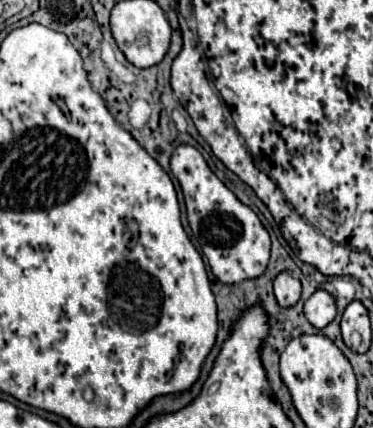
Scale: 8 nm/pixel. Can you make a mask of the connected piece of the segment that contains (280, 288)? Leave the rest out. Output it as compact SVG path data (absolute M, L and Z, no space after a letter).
M280 273L274 279L274 297L280 307L292 307L300 299L300 281L290 273Z

